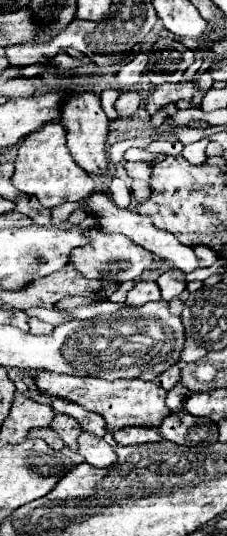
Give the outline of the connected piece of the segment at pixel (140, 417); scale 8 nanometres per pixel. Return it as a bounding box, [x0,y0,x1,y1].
[34,370,170,432]

